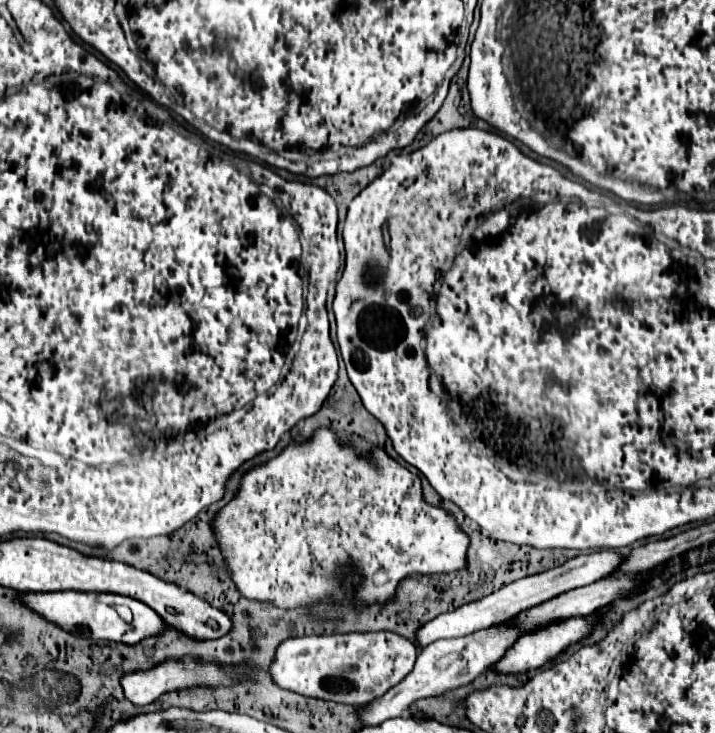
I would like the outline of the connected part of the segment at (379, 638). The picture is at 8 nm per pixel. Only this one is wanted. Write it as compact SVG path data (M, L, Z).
M389 631L289 637L277 647L275 659L269 665L269 675L281 689L357 707L397 685L413 669L415 657L415 645Z

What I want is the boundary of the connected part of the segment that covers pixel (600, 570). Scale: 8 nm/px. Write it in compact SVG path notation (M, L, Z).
M601 551L601 553L591 553L591 555L581 555L581 557L575 557L575 559L569 559L567 563L555 567L555 569L549 569L549 571L543 571L543 573L537 573L537 575L531 575L531 577L523 577L519 581L513 581L509 585L505 585L503 589L479 599L479 601L471 601L471 603L465 603L453 611L447 611L447 613L441 613L439 617L427 621L419 631L415 631L415 643L419 647L425 647L425 645L431 645L433 641L437 639L455 639L455 637L463 637L463 635L471 635L479 629L487 629L491 625L497 625L497 623L503 623L511 617L515 617L519 611L525 611L529 607L535 607L543 601L549 601L565 591L571 591L575 587L583 587L583 585L589 585L589 583L595 583L599 581L601 577L607 577L617 565L619 561L623 559L623 553L615 553L615 551Z

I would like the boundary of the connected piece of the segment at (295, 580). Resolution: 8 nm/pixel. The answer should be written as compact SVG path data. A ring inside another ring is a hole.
M319 427L307 441L301 443L291 443L285 449L281 449L281 453L261 465L251 467L243 479L241 479L241 489L237 491L237 495L215 513L215 517L211 519L211 533L219 545L221 557L227 565L229 577L235 583L237 591L245 597L245 599L255 599L255 601L265 601L265 603L273 603L279 609L299 609L299 607L315 607L321 603L329 603L329 605L373 605L373 603L387 603L395 597L397 585L405 579L411 577L413 573L421 573L421 575L435 575L435 573L451 573L451 571L461 571L467 567L467 549L469 549L469 537L467 533L463 533L463 529L459 527L457 519L441 509L439 505L429 505L425 503L423 497L423 487L421 487L421 479L419 475L411 473L409 469L405 469L403 465L399 465L395 459L391 459L383 447L373 447L367 455L357 455L352 443L350 447L345 447L341 443L339 433L333 427ZM307 509L317 509L321 511L317 521L311 521L307 515ZM347 573L357 573L361 575L361 583L355 589L347 589L343 579Z

